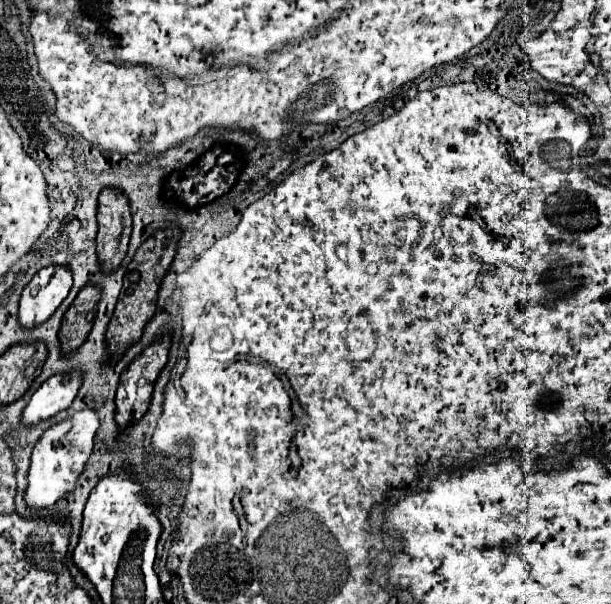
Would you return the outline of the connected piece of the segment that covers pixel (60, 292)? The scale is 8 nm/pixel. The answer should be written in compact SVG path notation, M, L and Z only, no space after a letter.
M65 266L41 268L21 294L19 322L25 328L33 328L45 322L67 298L71 284L73 276Z

